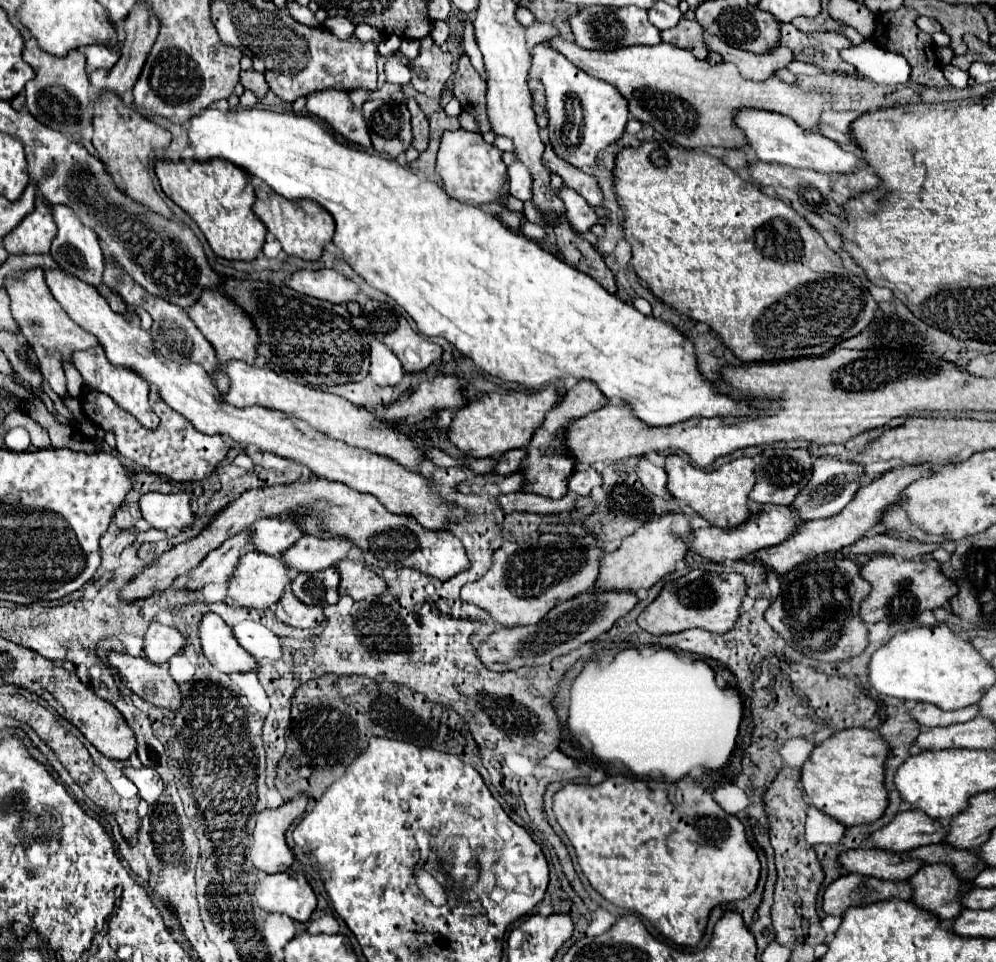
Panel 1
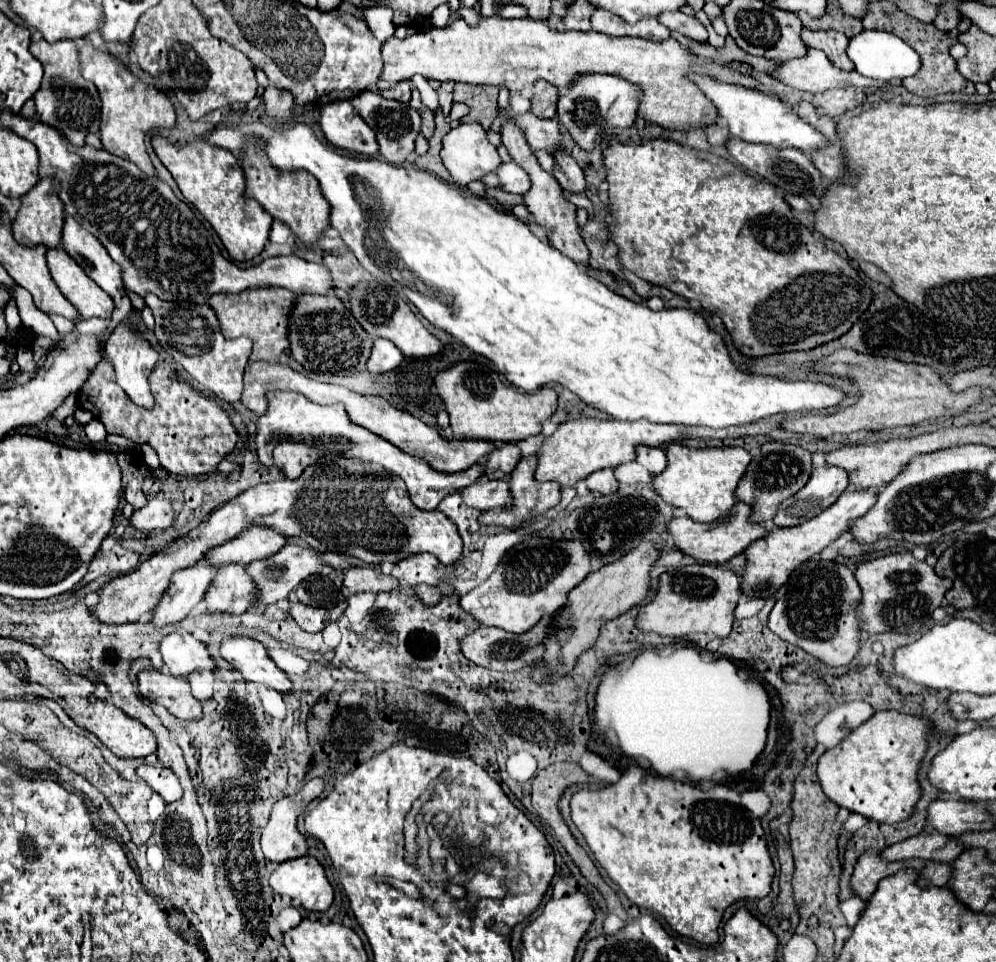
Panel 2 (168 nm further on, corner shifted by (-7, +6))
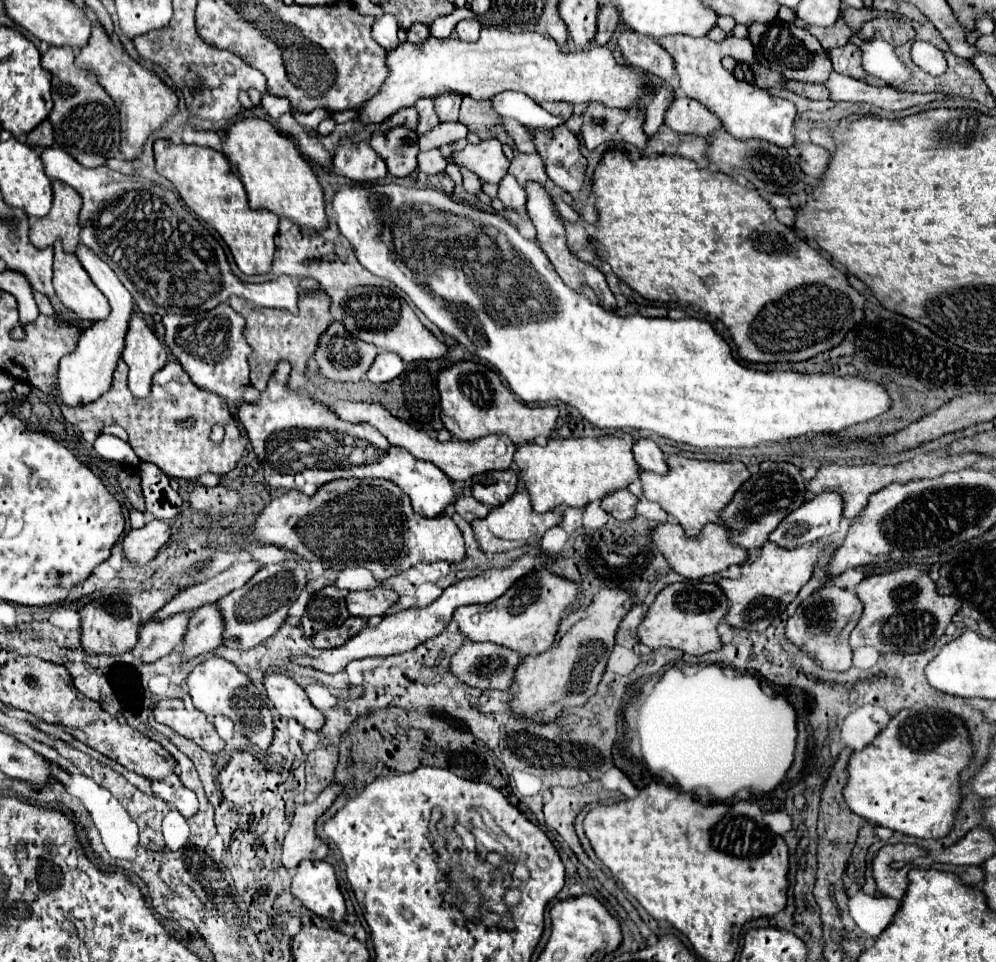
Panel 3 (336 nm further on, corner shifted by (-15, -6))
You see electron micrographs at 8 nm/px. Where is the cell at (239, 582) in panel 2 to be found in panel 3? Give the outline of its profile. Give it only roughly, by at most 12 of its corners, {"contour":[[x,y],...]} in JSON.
{"contour":[[216,604],[192,612],[182,662],[222,644],[224,620]]}

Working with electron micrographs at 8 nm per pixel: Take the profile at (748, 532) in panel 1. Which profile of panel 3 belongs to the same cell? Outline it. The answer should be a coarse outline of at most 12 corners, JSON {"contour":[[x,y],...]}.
{"contour":[[680,524],[652,530],[668,566],[684,578],[746,562],[722,524],[688,538]]}

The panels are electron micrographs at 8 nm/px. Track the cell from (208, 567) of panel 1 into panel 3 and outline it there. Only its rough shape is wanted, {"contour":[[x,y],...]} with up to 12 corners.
{"contour":[[188,612],[140,626],[138,654],[156,662],[182,644]]}

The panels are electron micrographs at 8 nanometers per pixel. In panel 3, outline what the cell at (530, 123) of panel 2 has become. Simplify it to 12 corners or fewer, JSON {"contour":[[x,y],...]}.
{"contour":[[500,118],[504,130],[512,136],[516,148],[534,152],[530,132],[512,118]]}

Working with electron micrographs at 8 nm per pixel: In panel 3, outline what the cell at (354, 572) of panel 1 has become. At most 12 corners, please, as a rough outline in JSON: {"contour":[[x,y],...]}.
{"contour":[[382,586],[346,596],[350,616],[384,616],[398,594]]}

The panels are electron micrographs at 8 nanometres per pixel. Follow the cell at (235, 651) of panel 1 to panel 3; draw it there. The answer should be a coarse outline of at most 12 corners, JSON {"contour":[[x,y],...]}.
{"contour":[[282,674],[264,676],[274,708],[306,730],[324,726],[308,694]]}

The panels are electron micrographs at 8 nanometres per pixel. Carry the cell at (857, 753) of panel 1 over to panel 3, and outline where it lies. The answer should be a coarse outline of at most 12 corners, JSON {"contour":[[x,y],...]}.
{"contour":[[900,710],[852,754],[854,814],[944,838],[972,762],[960,716]]}

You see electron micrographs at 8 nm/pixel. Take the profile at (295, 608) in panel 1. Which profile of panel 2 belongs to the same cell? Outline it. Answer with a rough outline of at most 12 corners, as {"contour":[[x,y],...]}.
{"contour":[[290,602],[288,614],[306,632],[338,620],[338,608]]}

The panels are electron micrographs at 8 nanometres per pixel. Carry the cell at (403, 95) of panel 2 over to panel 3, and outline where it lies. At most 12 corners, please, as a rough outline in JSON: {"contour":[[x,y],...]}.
{"contour":[[414,108],[396,112],[384,126],[404,126],[416,130]]}

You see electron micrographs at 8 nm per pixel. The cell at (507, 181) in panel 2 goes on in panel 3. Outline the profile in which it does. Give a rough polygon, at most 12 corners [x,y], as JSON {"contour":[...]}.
{"contour":[[506,174],[498,198],[512,210],[526,206],[526,192]]}

